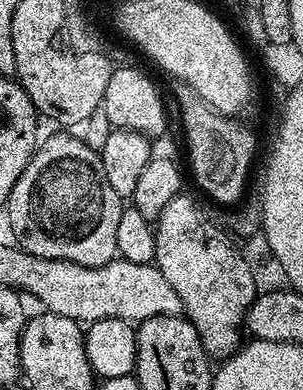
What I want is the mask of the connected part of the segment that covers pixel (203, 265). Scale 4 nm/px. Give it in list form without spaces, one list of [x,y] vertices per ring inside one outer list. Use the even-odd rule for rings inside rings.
[[[181,193],[161,209],[155,229],[155,262],[161,273],[165,275],[183,306],[182,314],[199,330],[201,345],[212,360],[222,361],[231,358],[241,346],[239,330],[244,330],[244,319],[247,311],[253,305],[257,296],[257,275],[249,264],[243,260],[243,255],[231,243],[215,236],[215,227],[203,216],[203,211],[187,196]]]

